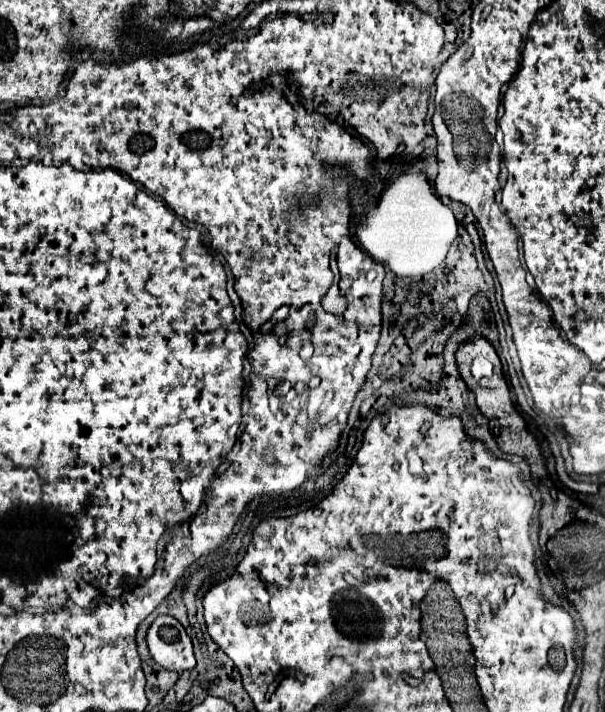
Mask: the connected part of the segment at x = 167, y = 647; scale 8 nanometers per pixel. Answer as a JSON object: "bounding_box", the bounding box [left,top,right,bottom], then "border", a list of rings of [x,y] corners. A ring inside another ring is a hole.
{"bounding_box":[147,615,195,673],"border":[[[161,615],[153,621],[147,631],[147,645],[151,657],[169,671],[181,673],[195,667],[193,643],[183,625],[171,615]]]}

